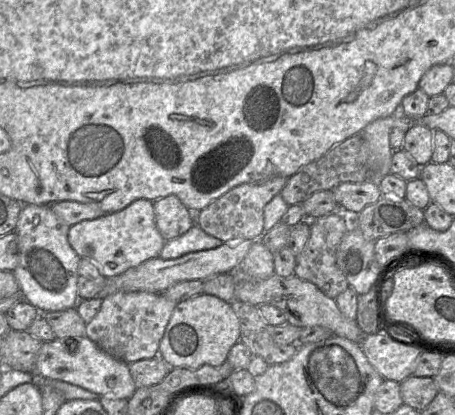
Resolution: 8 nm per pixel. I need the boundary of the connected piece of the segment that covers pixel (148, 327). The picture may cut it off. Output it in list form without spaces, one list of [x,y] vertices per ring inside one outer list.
[[[116,292],[102,299],[96,316],[86,324],[86,337],[100,349],[127,364],[158,356],[159,343],[178,303],[163,293]]]

